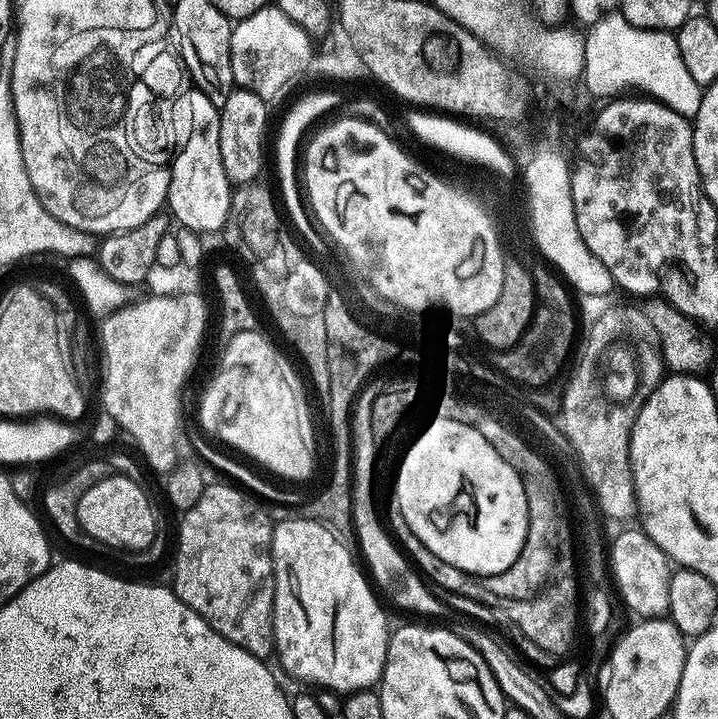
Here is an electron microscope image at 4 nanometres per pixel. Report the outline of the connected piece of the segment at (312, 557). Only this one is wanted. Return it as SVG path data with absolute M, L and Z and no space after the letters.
M281 519L272 529L272 633L276 639L275 655L280 655L281 666L294 679L317 684L317 689L337 694L372 690L379 685L390 635L388 616L376 601L377 593L369 577L362 571L357 557L352 555L350 549L338 542L336 533L317 520Z

